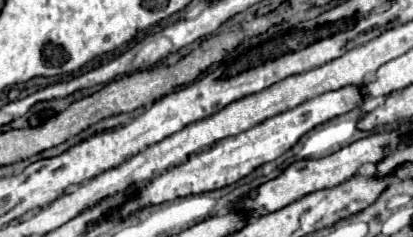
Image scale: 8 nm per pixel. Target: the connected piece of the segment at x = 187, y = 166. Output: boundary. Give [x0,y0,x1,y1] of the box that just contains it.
[108,86,362,220]

